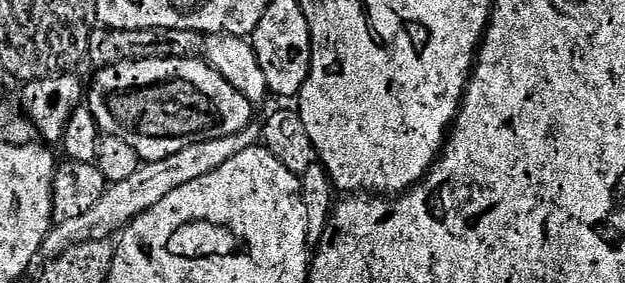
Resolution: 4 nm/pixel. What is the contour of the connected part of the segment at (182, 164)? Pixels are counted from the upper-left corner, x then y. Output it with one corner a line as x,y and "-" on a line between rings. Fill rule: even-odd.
254,120
246,128
242,128
242,132
234,132
234,136
222,136
218,140
202,140
198,144
190,144
190,148
182,148
182,152
174,152
174,156
166,156
166,160
144,162
138,168
138,172
134,172
134,176
109,185
98,207
101,228
99,231
108,236
123,231
124,227
142,212
154,208
154,204
158,204
162,196
170,196
174,188
182,188
182,184
190,184
193,180
198,180
198,176
206,176
209,172
214,172
214,168
222,168
226,160
234,160
238,152
253,149
261,138
261,123

